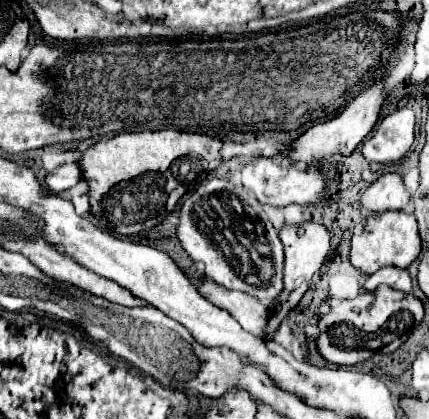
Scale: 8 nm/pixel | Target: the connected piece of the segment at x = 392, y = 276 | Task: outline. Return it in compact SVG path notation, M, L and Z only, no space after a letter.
M382 267L380 271L372 273L366 283L364 289L366 291L376 291L380 285L388 285L392 289L400 289L404 293L412 293L412 281L406 269L400 267Z

